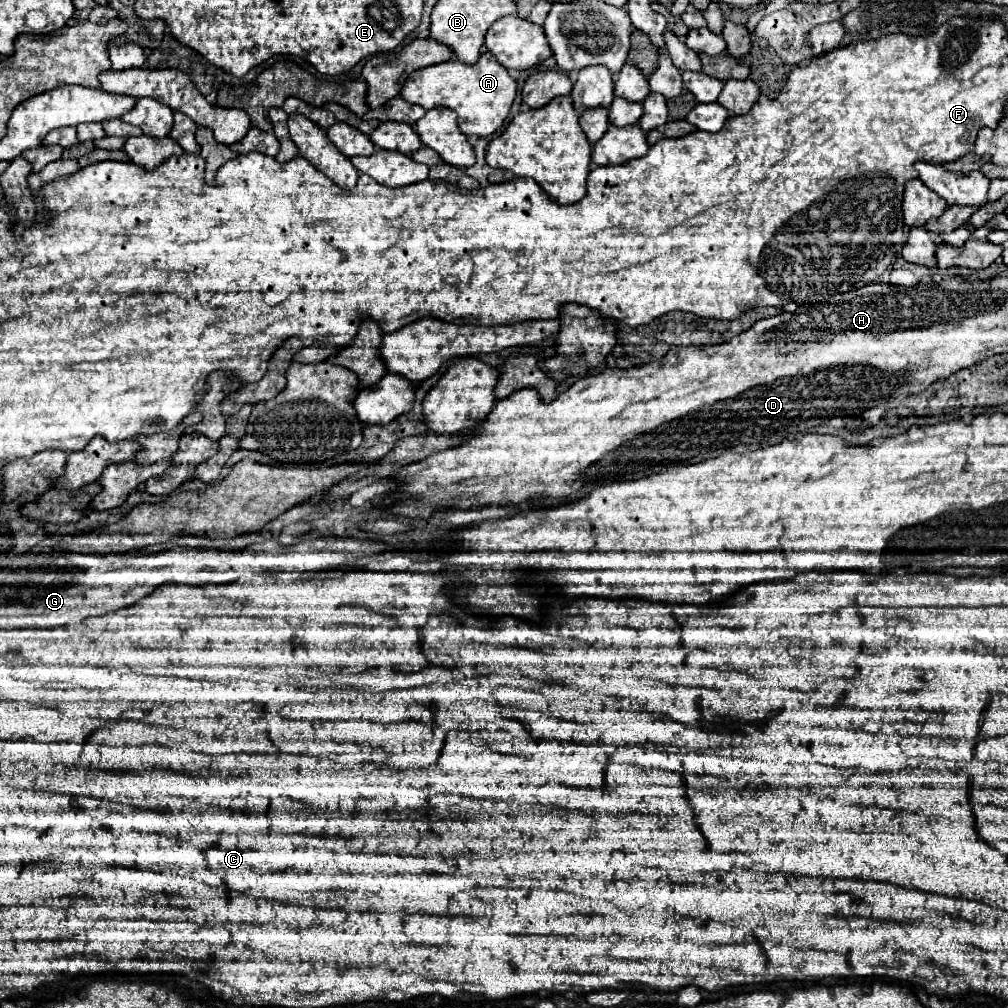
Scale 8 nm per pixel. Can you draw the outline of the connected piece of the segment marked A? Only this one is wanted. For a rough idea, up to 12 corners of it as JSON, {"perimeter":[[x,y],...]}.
{"perimeter":[[482,53],[414,71],[402,97],[458,113],[464,135],[492,135],[516,79]]}

